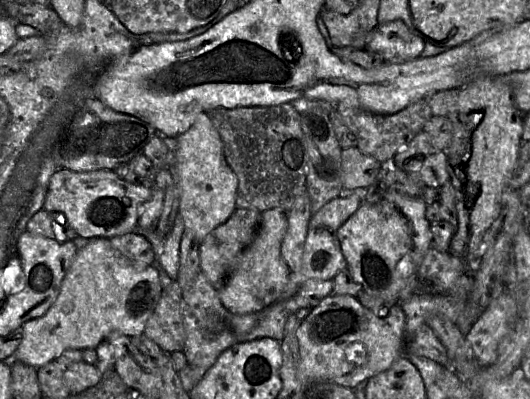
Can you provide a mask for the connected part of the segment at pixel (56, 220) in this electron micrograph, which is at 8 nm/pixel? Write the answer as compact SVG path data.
M44 209L36 212L29 219L26 231L58 242L72 241L78 236L63 213Z

